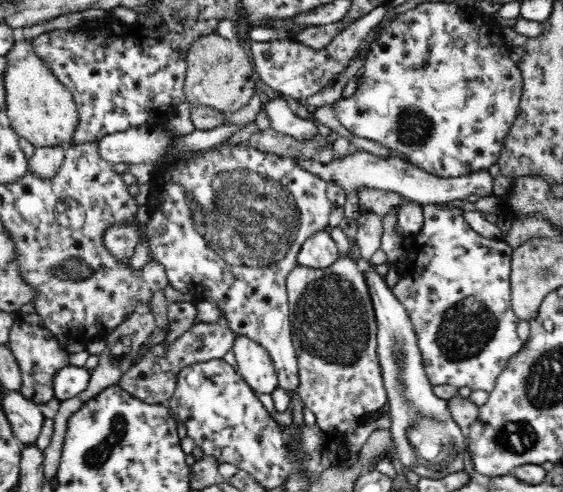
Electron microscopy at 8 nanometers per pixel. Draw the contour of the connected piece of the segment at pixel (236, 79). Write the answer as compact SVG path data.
M219 34L197 38L186 51L186 100L192 106L208 106L231 114L242 109L260 87L254 76L254 65L239 42L231 42Z

